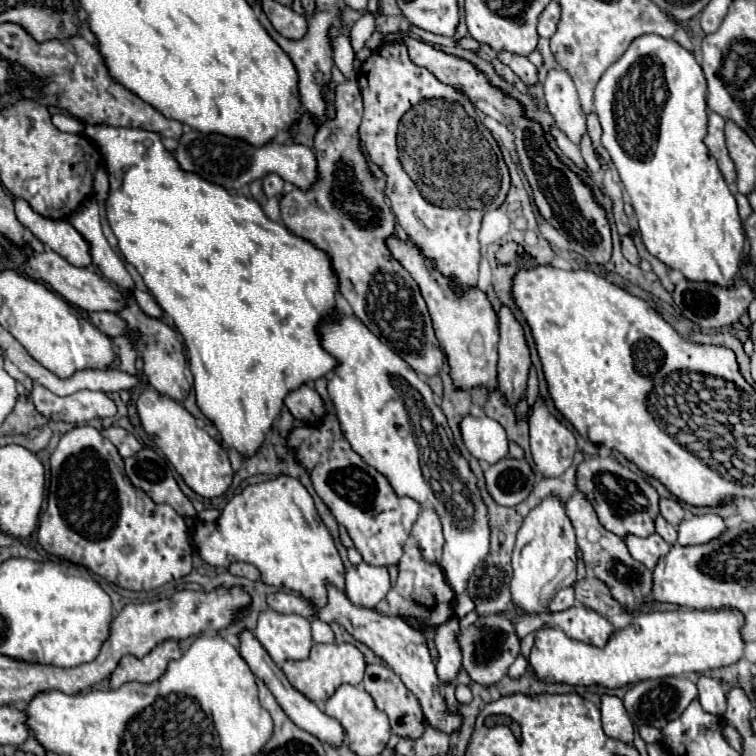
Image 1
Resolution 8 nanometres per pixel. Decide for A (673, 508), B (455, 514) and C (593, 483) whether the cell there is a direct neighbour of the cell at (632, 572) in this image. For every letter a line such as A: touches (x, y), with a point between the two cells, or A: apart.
A: apart
B: apart
C: touches (597, 515)

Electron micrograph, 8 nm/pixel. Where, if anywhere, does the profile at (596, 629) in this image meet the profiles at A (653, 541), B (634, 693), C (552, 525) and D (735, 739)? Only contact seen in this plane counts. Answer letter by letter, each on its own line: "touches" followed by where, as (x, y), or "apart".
A: apart
B: apart
C: touches (534, 614)
D: apart

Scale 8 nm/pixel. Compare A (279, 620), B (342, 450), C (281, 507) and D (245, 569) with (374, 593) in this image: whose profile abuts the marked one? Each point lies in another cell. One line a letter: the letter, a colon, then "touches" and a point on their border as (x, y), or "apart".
A: apart
B: touches (374, 565)
C: touches (344, 581)
D: apart

